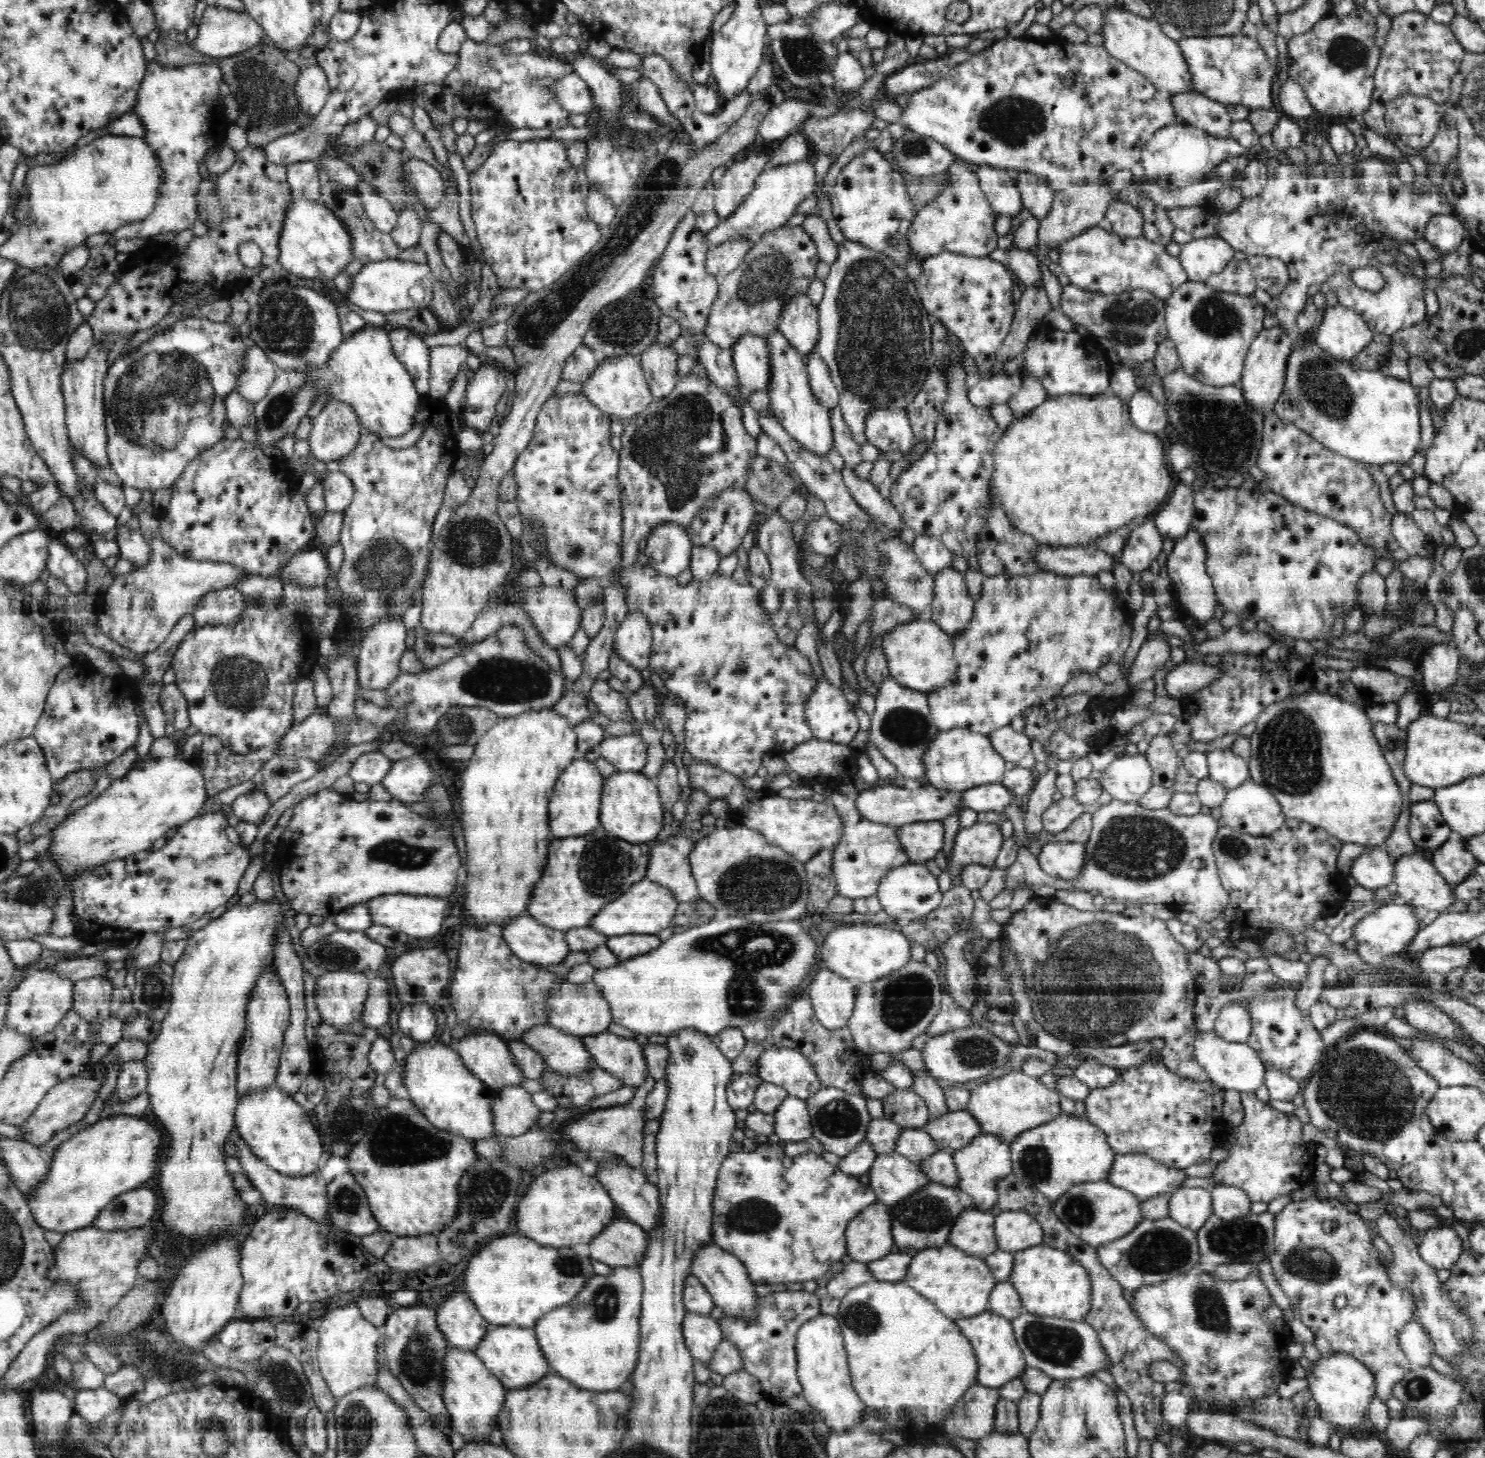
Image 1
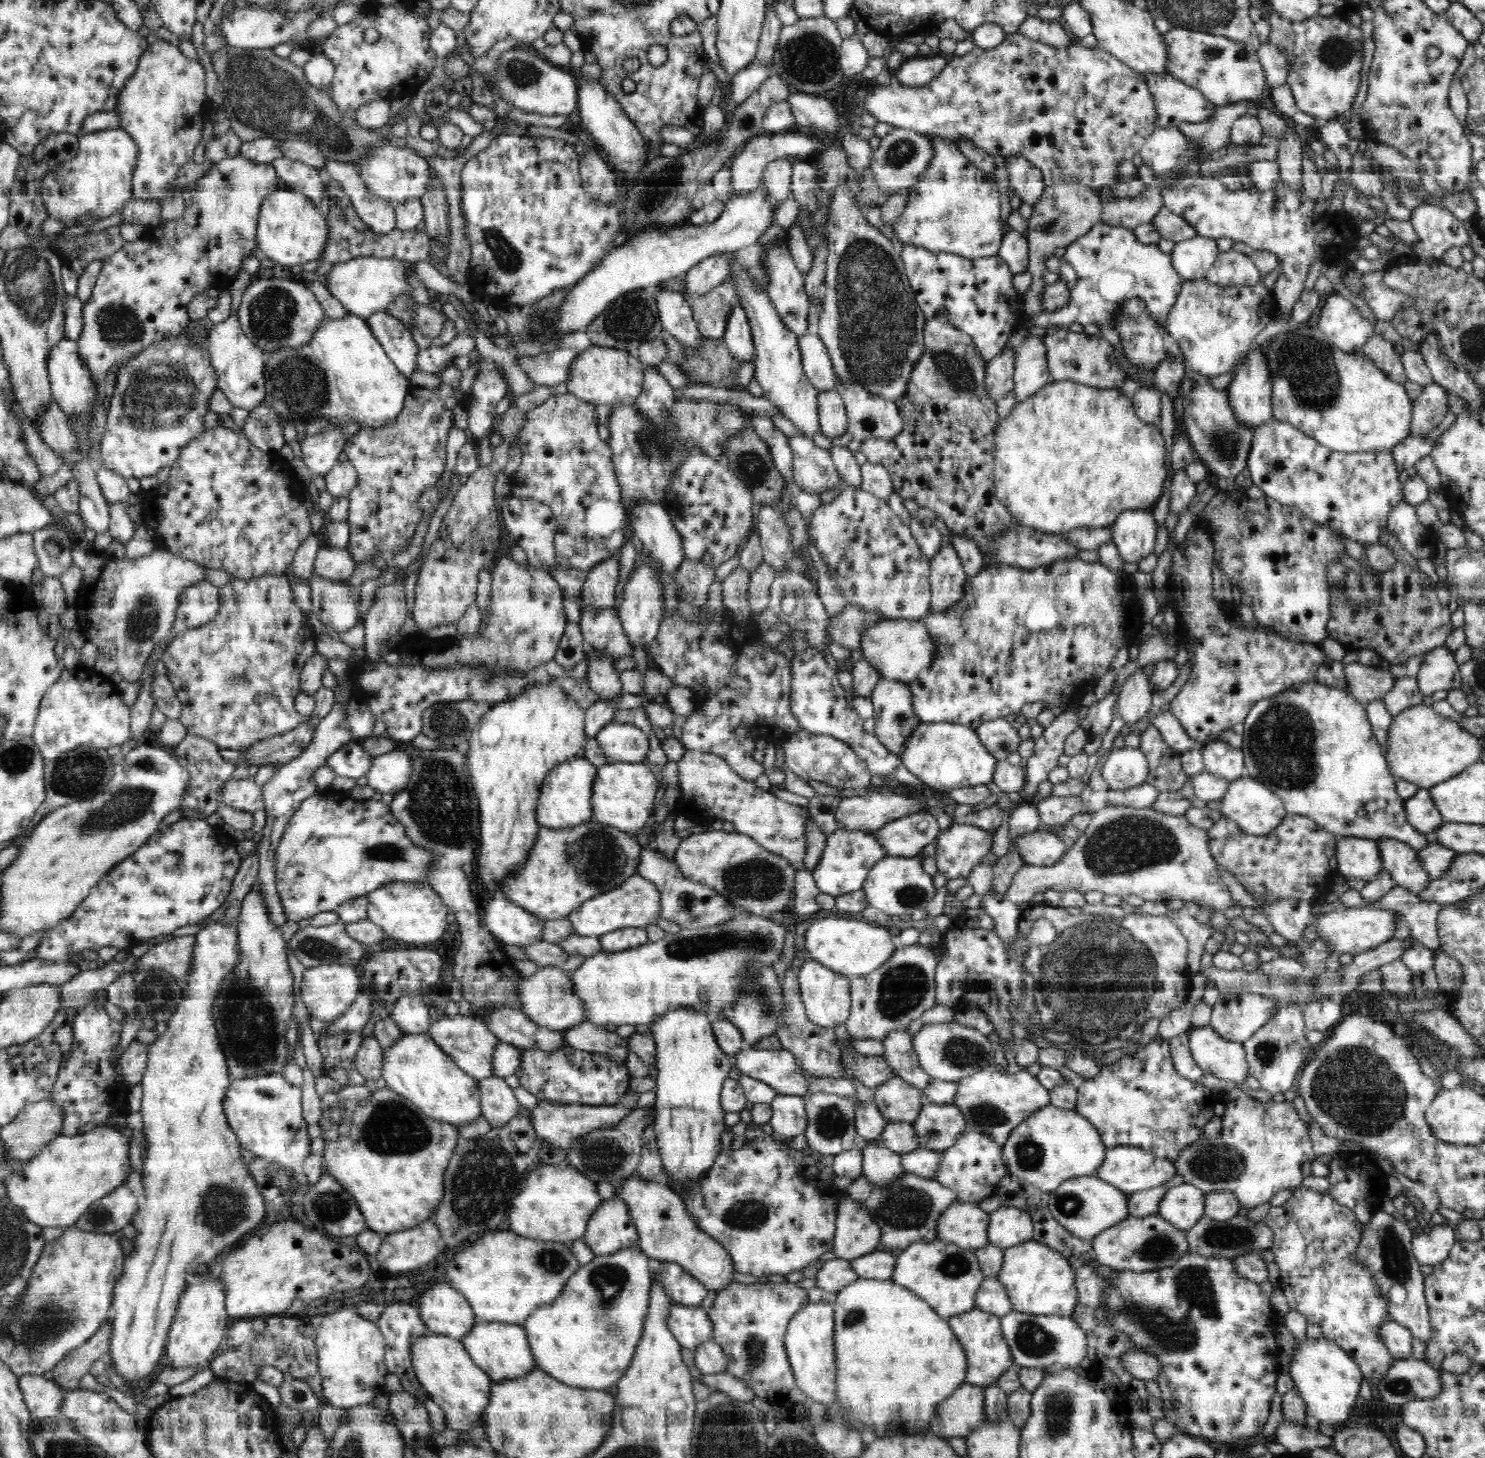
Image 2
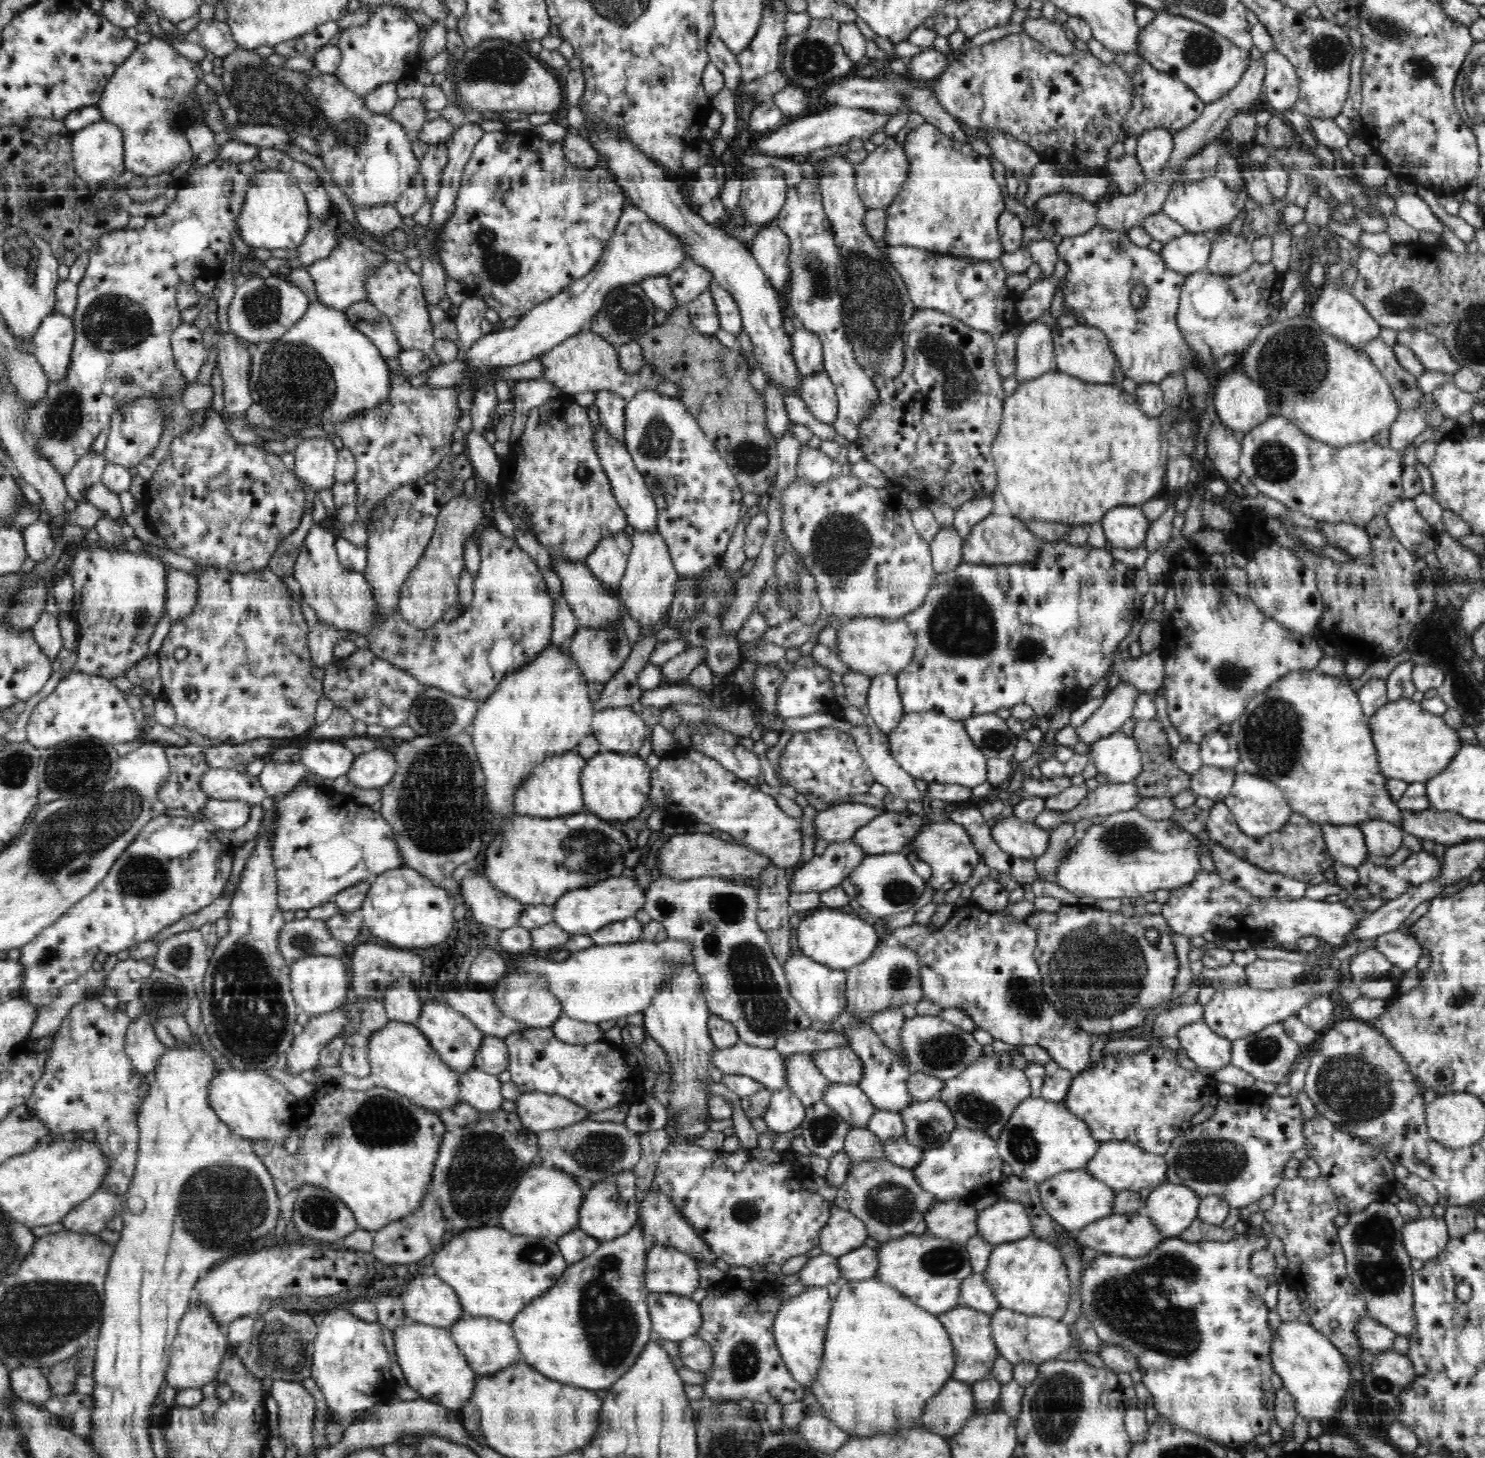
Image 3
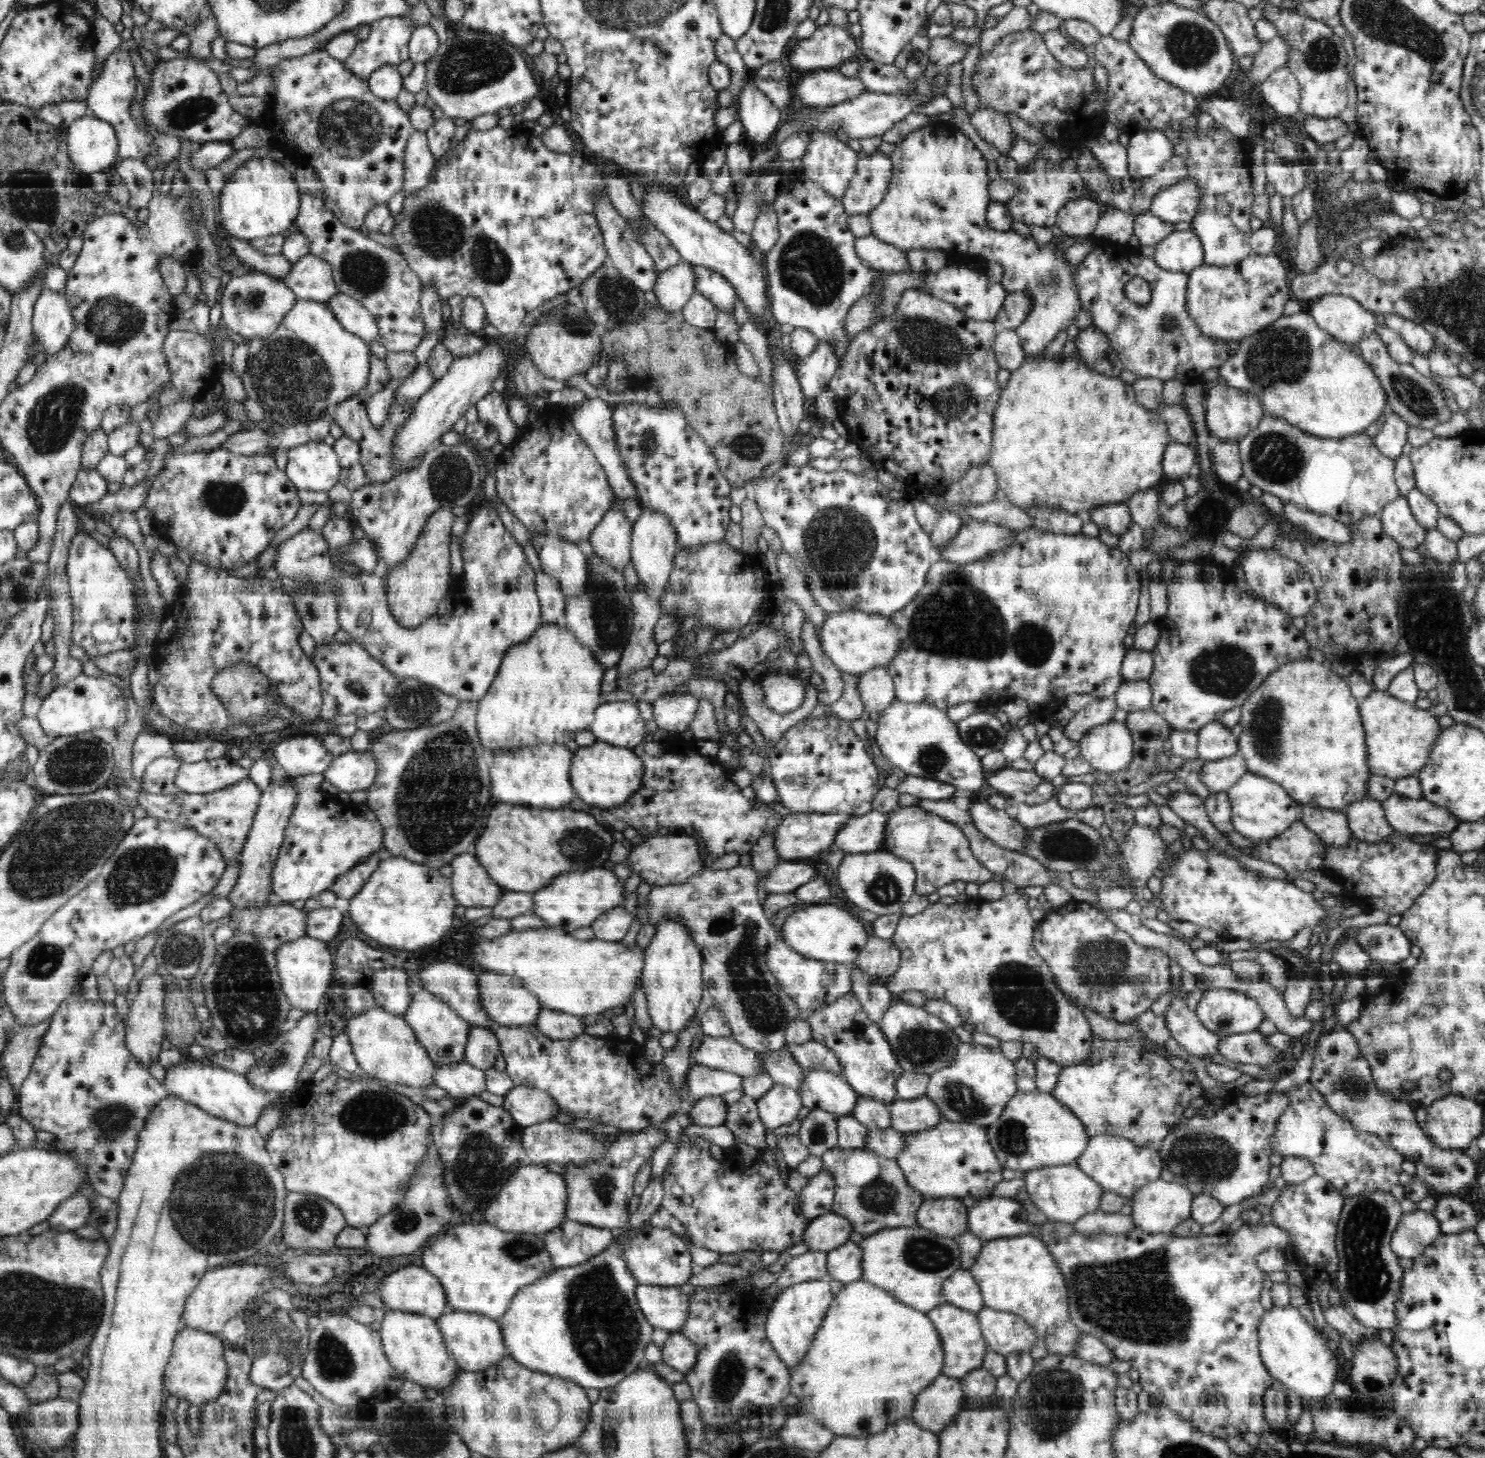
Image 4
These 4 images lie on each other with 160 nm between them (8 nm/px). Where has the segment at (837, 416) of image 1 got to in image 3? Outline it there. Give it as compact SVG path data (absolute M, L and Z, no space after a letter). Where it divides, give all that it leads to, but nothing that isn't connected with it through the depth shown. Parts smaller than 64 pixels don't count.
M825 370L803 375L799 395L800 400L818 420L833 424L838 414L839 402L834 383Z

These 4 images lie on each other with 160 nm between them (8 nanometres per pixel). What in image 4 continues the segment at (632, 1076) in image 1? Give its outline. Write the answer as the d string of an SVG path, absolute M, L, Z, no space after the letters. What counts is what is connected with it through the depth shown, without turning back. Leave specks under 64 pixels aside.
M544 1009L538 1013L535 1020L537 1030L553 1039L573 1039L584 1033L586 1023L572 1013Z

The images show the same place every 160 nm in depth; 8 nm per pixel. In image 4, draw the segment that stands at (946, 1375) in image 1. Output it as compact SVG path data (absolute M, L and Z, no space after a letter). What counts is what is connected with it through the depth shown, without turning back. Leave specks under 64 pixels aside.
M857 1280L856 1282L845 1283L845 1287L833 1298L832 1304L821 1322L821 1327L815 1332L811 1345L808 1347L804 1358L793 1367L790 1367L790 1394L796 1396L798 1403L802 1404L812 1418L822 1423L826 1428L834 1431L838 1436L856 1436L864 1438L876 1432L882 1432L888 1425L898 1422L900 1419L910 1418L912 1408L916 1404L916 1396L924 1390L936 1377L942 1375L944 1362L944 1349L934 1323L927 1317L927 1313L902 1304L888 1291L870 1282Z

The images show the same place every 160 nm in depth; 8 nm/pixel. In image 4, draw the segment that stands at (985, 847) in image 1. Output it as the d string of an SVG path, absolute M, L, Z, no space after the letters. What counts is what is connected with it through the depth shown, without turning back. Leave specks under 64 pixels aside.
M918 804L897 806L887 813L883 846L878 850L907 859L910 864L913 864L916 873L915 893L920 896L937 892L944 884L950 884L956 880L979 884L992 880L993 872L974 856L964 831L954 823L925 811Z

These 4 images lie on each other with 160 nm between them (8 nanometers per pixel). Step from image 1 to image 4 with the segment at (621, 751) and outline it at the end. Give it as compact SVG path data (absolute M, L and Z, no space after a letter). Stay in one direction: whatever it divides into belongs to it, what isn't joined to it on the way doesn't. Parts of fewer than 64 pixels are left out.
M635 701L602 702L589 730L600 742L633 749L644 741L647 725Z

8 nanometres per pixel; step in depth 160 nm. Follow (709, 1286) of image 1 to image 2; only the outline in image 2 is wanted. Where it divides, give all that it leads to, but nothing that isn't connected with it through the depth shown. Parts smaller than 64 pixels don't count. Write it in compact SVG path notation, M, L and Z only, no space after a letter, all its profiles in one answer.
M636 1174L623 1179L623 1184L615 1188L616 1194L624 1200L628 1205L628 1212L632 1217L632 1222L637 1228L639 1236L639 1247L654 1263L660 1261L674 1262L680 1264L692 1277L696 1277L707 1290L712 1290L717 1293L719 1290L728 1288L729 1284L734 1281L733 1273L734 1263L732 1257L728 1255L728 1251L710 1235L707 1235L696 1221L689 1215L685 1203L677 1196L666 1184L662 1181L647 1181Z

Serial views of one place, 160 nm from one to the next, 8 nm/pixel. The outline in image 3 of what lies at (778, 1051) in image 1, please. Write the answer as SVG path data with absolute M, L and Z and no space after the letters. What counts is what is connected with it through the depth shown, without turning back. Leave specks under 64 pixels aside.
M739 1040L730 1048L714 1050L711 1061L722 1073L749 1076L774 1092L788 1087L785 1057L775 1048L753 1047Z

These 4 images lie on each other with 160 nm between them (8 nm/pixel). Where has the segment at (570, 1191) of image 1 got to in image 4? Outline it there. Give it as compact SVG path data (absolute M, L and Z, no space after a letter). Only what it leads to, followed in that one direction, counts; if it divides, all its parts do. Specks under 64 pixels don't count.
M545 1165L517 1167L498 1192L498 1196L482 1210L479 1220L485 1220L506 1232L544 1234L556 1228L566 1218L568 1191L563 1175L554 1173Z

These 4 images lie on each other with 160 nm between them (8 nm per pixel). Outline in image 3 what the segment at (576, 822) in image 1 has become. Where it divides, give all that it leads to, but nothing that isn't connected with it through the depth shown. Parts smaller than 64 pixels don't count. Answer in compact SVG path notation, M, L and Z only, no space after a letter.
M572 751L542 759L532 772L528 773L524 784L516 790L512 799L515 812L519 815L542 818L556 818L582 812L581 808L584 808L585 804L580 775L585 762L584 757Z

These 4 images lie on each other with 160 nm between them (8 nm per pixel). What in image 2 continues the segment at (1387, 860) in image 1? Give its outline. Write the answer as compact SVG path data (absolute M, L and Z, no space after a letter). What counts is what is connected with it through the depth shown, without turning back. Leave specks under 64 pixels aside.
M1336 837L1335 856L1337 869L1347 879L1364 879L1368 884L1375 883L1377 875L1383 870L1377 841L1358 837Z

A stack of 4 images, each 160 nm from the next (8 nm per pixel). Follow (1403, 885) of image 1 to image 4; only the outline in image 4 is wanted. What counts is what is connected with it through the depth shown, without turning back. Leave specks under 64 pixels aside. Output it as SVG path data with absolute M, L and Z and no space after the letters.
M1366 797L1355 800L1345 808L1347 824L1353 836L1370 844L1386 840L1395 828L1386 820L1380 801Z

